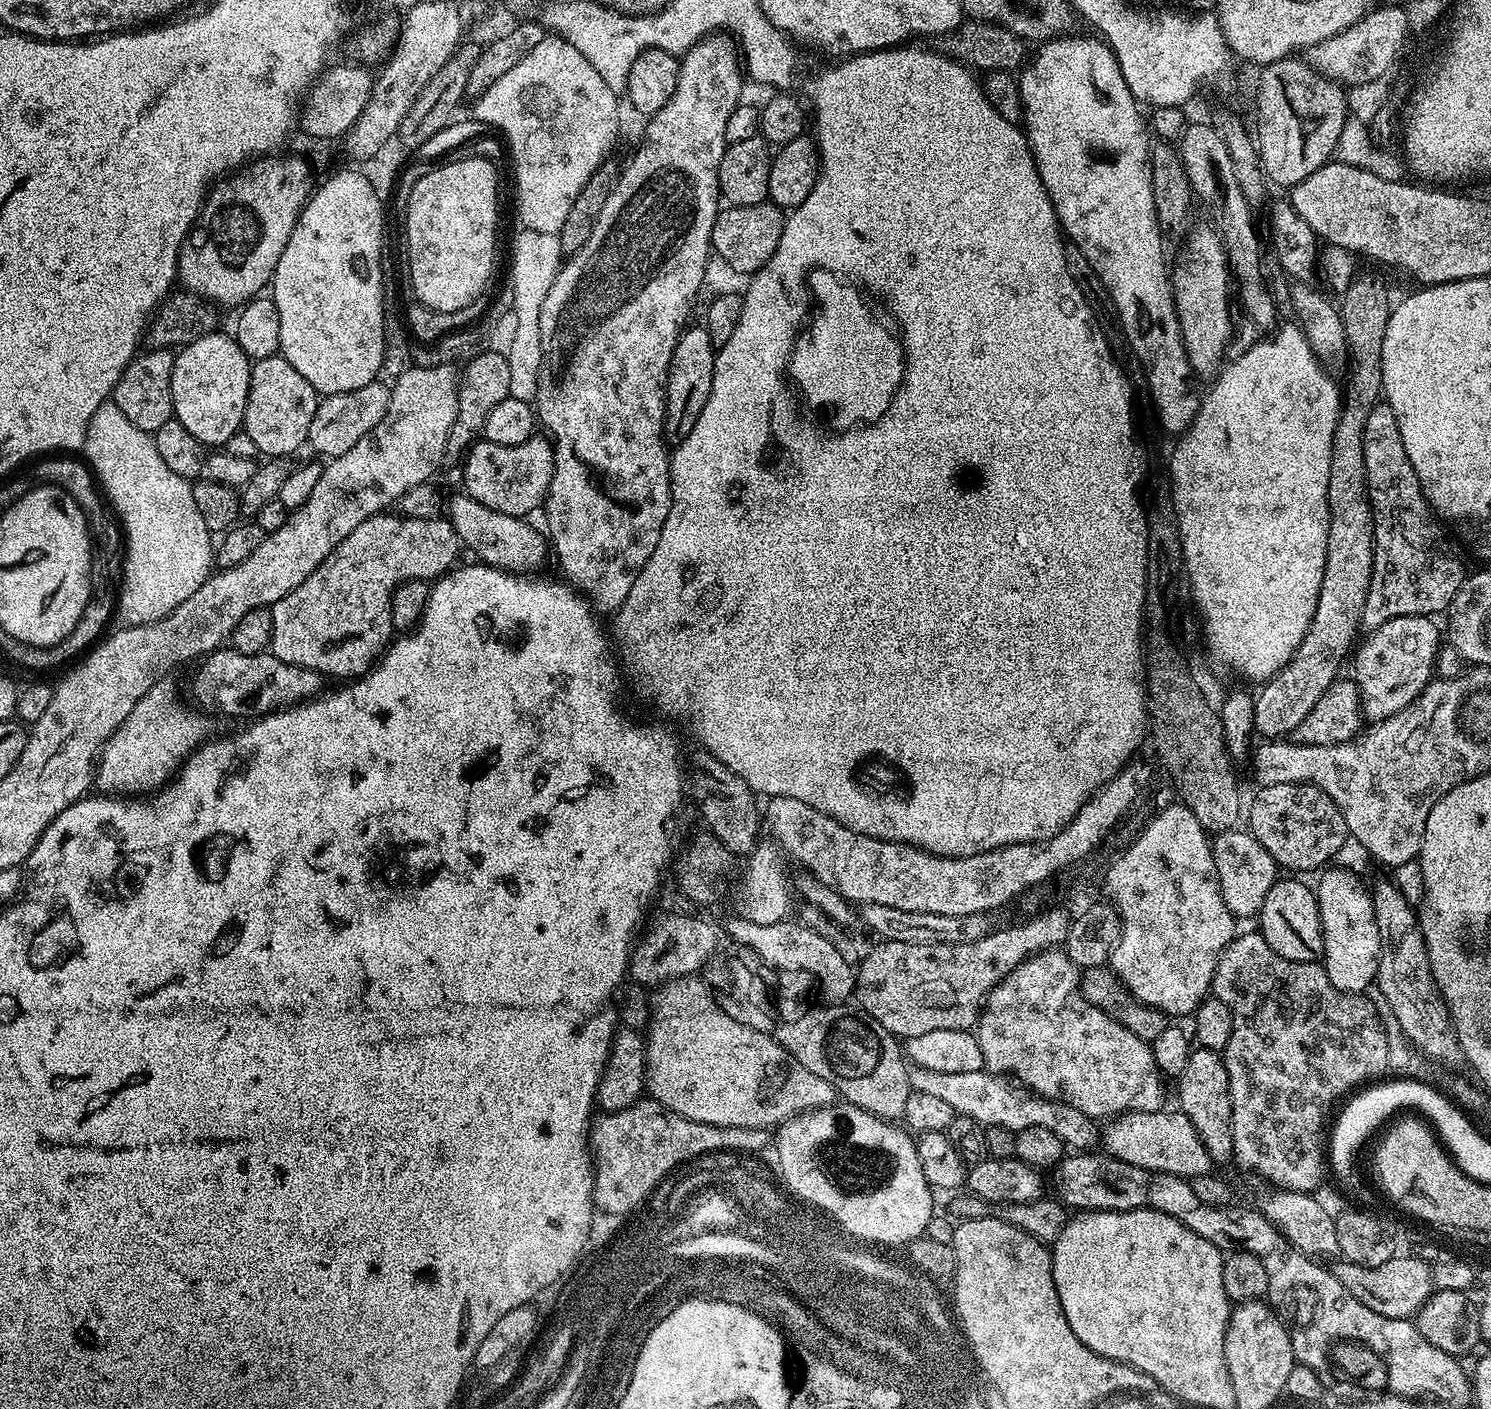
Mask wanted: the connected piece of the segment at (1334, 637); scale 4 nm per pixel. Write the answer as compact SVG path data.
M1364 274L1357 275L1352 285L1342 293L1342 300L1344 304L1341 303L1339 309L1348 343L1348 388L1346 384L1330 454L1328 537L1322 590L1306 638L1302 638L1298 650L1294 650L1290 662L1282 666L1278 674L1263 681L1261 688L1264 689L1255 693L1254 722L1256 732L1264 738L1284 738L1291 734L1298 722L1314 710L1314 702L1318 702L1318 698L1322 698L1326 689L1341 675L1340 667L1347 656L1349 659L1357 643L1356 631L1361 631L1366 594L1370 590L1374 542L1364 457L1364 427L1370 410L1382 396L1382 341L1386 338L1386 322L1394 304L1388 301L1388 288L1383 278Z

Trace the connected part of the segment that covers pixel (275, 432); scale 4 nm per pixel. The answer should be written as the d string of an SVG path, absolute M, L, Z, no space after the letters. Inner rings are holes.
M277 354L262 358L252 364L250 390L246 402L246 414L242 431L250 434L257 453L264 458L288 458L300 447L308 444L310 422L314 422L314 410L318 394L290 362Z

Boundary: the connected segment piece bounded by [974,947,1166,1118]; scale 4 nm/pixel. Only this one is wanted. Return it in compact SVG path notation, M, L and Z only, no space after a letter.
M1050 948L1022 961L994 986L974 1027L978 1046L982 1046L985 1069L1011 1074L1035 1095L1060 1100L1093 1118L1111 1118L1121 1112L1161 1111L1165 1107L1166 1080L1154 1062L1151 1043L1138 1038L1138 1034L1130 1034L1130 1030L1110 1018L1110 1014L1086 1002L1080 989L1080 973L1081 969L1064 950Z

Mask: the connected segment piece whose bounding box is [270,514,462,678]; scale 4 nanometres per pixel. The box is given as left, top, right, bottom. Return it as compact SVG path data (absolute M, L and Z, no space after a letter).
M399 514L371 516L366 522L362 522L362 526L358 526L358 530L354 530L354 534L350 534L350 538L346 538L342 541L342 543L324 559L322 566L318 566L318 570L314 570L314 574L310 574L310 578L306 578L306 582L302 582L294 590L290 590L290 594L286 594L278 603L271 605L272 617L274 618L274 630L272 631L272 642L270 645L272 655L278 657L278 659L287 664L302 666L303 668L310 669L312 672L318 672L321 677L324 678L328 678L328 676L355 678L364 675L364 673L369 672L373 664L384 655L388 645L391 644L394 639L394 629L392 627L392 619L390 618L390 606L392 605L394 590L400 584L404 584L408 580L435 581L457 563L456 555L458 555L459 552L462 552L460 539L447 519L433 518L430 520L419 520L418 518L410 518L409 516L402 516Z

